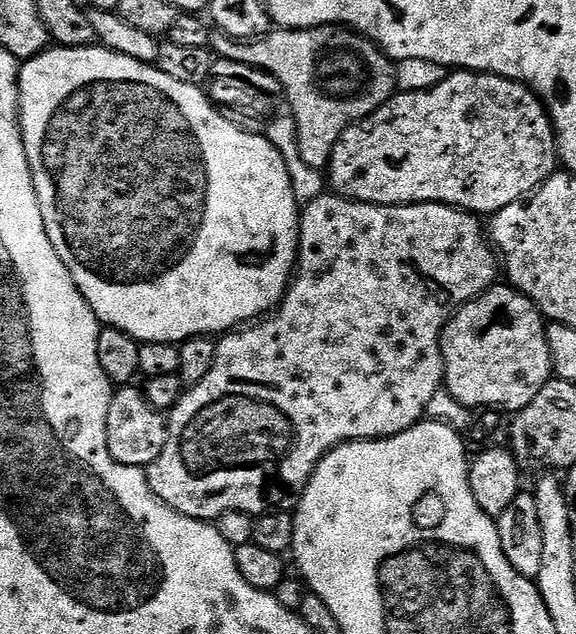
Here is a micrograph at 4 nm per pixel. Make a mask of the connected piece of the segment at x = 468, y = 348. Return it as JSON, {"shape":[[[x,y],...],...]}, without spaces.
{"shape":[[[507,283],[493,285],[456,310],[440,336],[440,350],[444,360],[446,393],[448,389],[449,395],[460,405],[519,411],[525,409],[540,394],[544,384],[554,377],[550,347],[546,343],[546,318],[525,293]]]}

